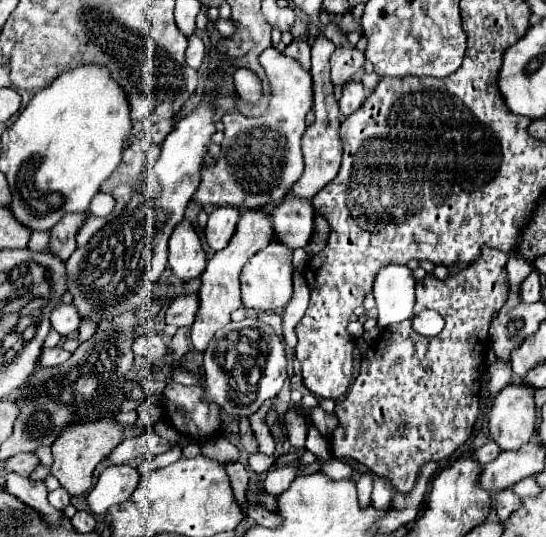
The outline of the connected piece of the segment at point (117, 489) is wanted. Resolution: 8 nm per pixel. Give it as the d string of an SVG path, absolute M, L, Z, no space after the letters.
M129 464L109 466L107 470L103 470L95 488L89 492L89 498L87 498L91 512L105 514L113 504L125 502L133 494L139 482L139 476L141 476L139 468L133 468Z

